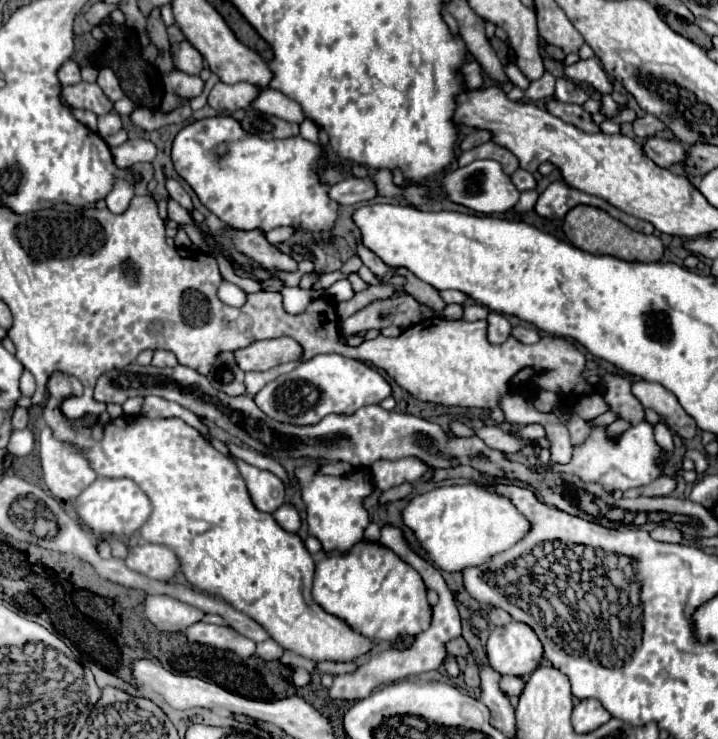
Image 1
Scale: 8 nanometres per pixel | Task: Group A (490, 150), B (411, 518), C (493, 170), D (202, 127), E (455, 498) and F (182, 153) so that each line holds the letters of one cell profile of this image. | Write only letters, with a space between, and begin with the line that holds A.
A
B E
C
D F

